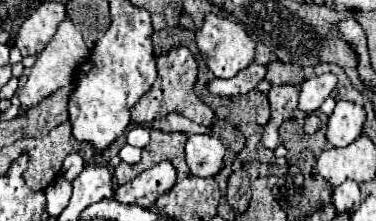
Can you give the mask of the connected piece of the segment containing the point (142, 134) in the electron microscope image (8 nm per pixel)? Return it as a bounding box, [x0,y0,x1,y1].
[126,126,150,148]

